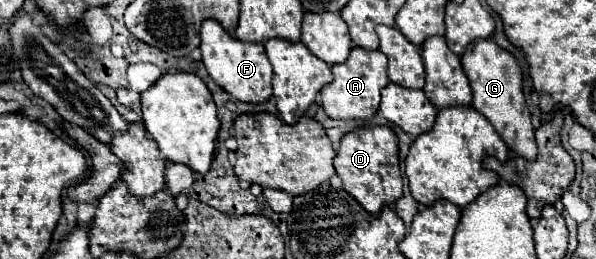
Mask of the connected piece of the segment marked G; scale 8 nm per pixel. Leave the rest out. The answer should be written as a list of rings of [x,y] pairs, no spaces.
[[[491,37],[469,43],[465,49],[465,57],[461,55],[461,61],[465,73],[471,77],[473,89],[471,105],[493,123],[493,127],[503,137],[509,149],[513,149],[517,155],[525,159],[533,159],[537,155],[537,145],[533,137],[531,113],[523,97],[523,71],[519,61],[507,49],[499,47]]]

